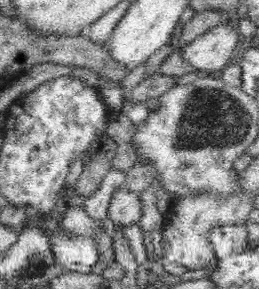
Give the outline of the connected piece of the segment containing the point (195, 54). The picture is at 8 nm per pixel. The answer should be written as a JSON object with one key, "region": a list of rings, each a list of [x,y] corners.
{"region":[[[227,23],[192,40],[181,49],[181,55],[204,73],[219,72],[237,57],[241,43],[237,28]]]}

